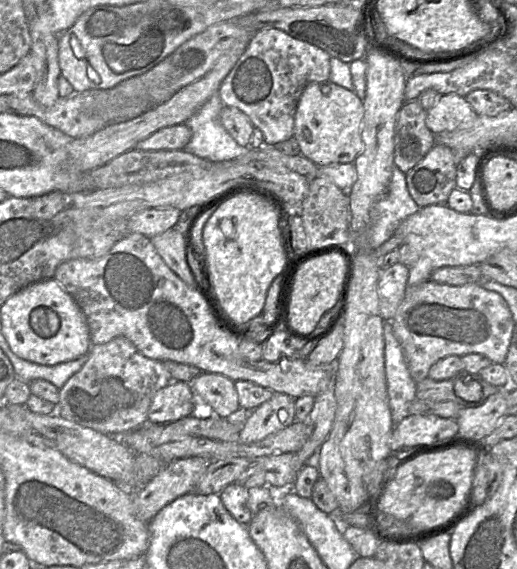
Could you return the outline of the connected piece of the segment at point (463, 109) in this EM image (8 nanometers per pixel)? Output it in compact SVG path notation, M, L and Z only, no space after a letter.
M446 94L427 111L426 125L433 134L439 135L458 128L470 127L477 116L465 97Z

